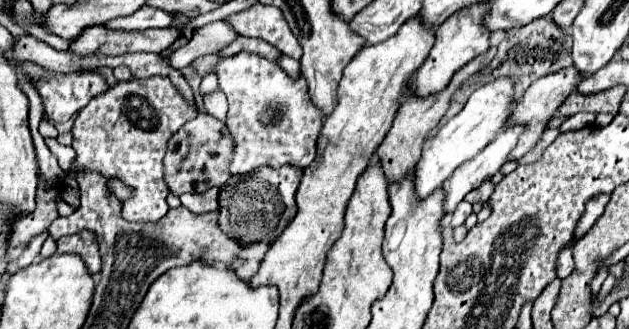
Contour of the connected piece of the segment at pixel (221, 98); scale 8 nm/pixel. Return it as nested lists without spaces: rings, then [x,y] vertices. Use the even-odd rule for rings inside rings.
[[[215,91],[211,95],[205,95],[205,109],[209,115],[225,121],[227,119],[227,97],[223,91]]]

